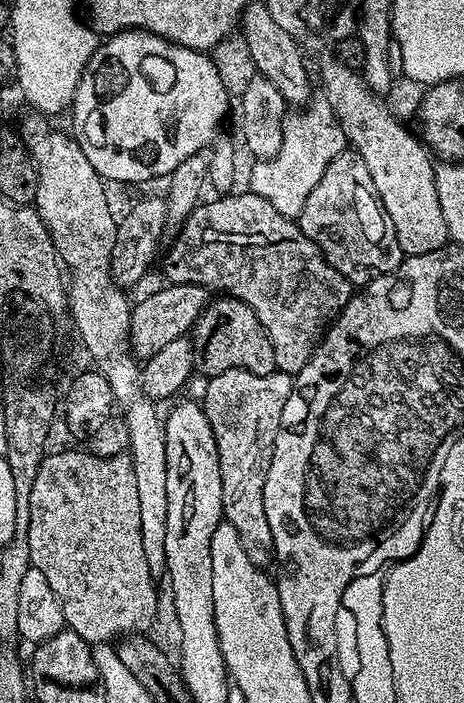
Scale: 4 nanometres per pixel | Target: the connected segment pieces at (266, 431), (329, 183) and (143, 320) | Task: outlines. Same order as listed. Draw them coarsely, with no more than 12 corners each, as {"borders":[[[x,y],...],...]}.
{"borders":[[[235,368],[202,399],[224,520],[274,560],[264,501],[293,377]],[[355,150],[298,223],[354,286],[405,257]],[[165,283],[132,304],[128,340],[140,362],[188,336],[210,299]]]}

